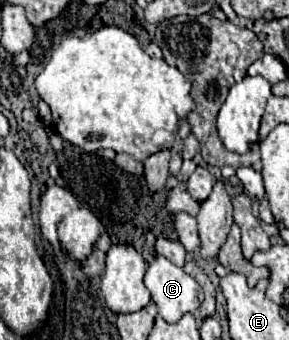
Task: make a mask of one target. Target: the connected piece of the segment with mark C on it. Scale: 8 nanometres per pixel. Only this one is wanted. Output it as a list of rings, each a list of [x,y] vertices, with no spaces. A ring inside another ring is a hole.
[[[156,257],[148,265],[144,283],[168,323],[180,321],[184,313],[194,313],[204,299],[200,285],[166,257]]]

